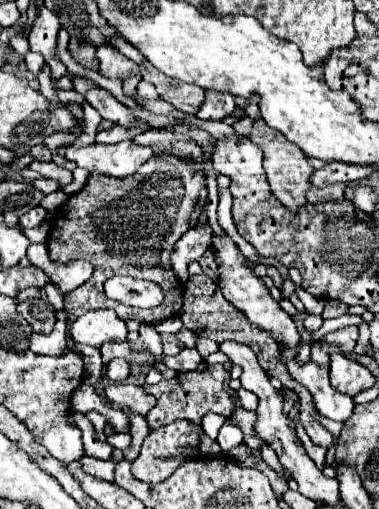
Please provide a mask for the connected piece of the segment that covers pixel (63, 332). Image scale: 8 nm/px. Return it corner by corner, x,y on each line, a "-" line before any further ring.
57,313
55,329
49,335
33,333
29,341
29,349
35,353
49,353
49,355
61,355
67,349
67,321
65,313

